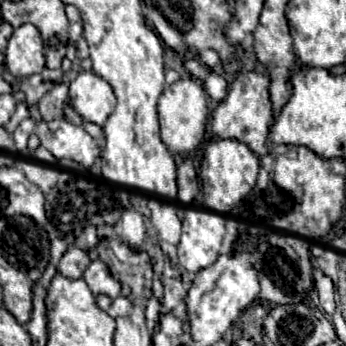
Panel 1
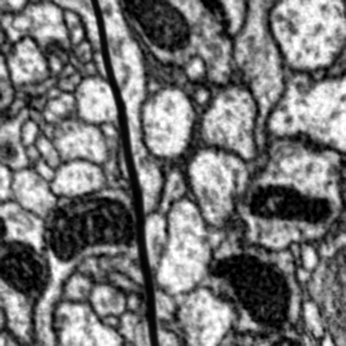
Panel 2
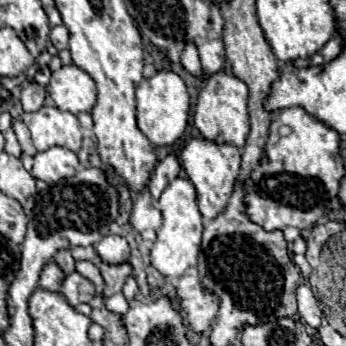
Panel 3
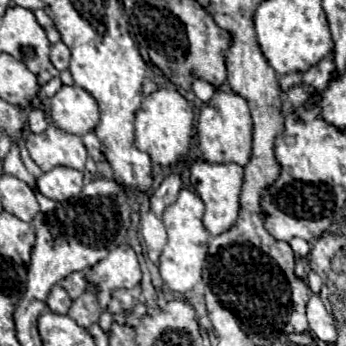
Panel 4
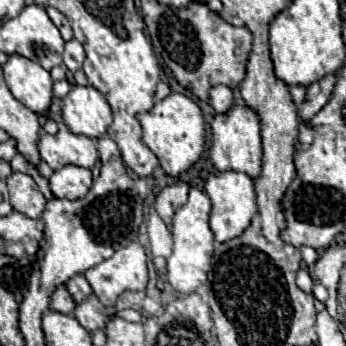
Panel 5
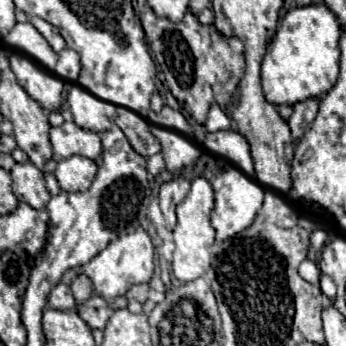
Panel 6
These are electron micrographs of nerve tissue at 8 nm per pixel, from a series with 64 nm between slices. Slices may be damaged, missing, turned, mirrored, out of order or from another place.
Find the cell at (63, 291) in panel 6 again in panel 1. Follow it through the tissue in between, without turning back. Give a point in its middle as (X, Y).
(74, 264)

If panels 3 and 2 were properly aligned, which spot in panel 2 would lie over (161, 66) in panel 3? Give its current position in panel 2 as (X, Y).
(165, 84)

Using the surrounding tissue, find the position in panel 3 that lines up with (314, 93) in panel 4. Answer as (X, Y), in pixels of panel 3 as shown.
(312, 84)

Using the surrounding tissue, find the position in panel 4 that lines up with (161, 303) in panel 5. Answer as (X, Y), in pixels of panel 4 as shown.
(155, 302)

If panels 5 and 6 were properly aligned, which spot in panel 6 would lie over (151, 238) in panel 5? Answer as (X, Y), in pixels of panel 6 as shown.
(156, 228)

